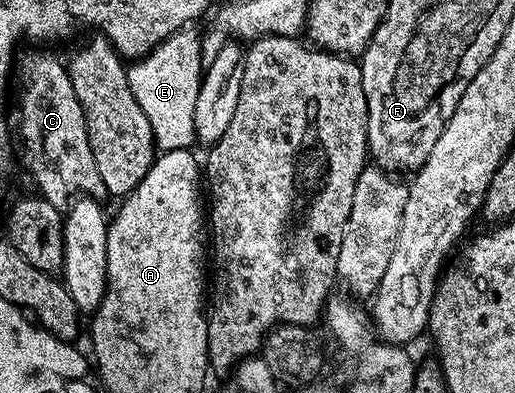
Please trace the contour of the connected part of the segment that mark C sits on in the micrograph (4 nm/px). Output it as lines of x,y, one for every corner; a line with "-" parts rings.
34,53
31,57
21,58
20,69
22,65
22,81
26,84
26,90
22,93
22,98
18,101
18,129
16,125
16,133
22,136
22,161
30,168
30,173
34,176
34,181
39,185
40,196
47,201
52,203
52,207
56,207
60,210
67,210
70,208
72,202
79,195
85,195
95,199
102,199
107,196
106,188
104,187
104,179
100,179
100,170
96,168
96,159
92,156
92,143
88,143
88,127
84,123
84,111
82,110
82,104
80,99
76,99
76,91
72,88
72,79
68,75
65,64
60,60
57,61
50,53

